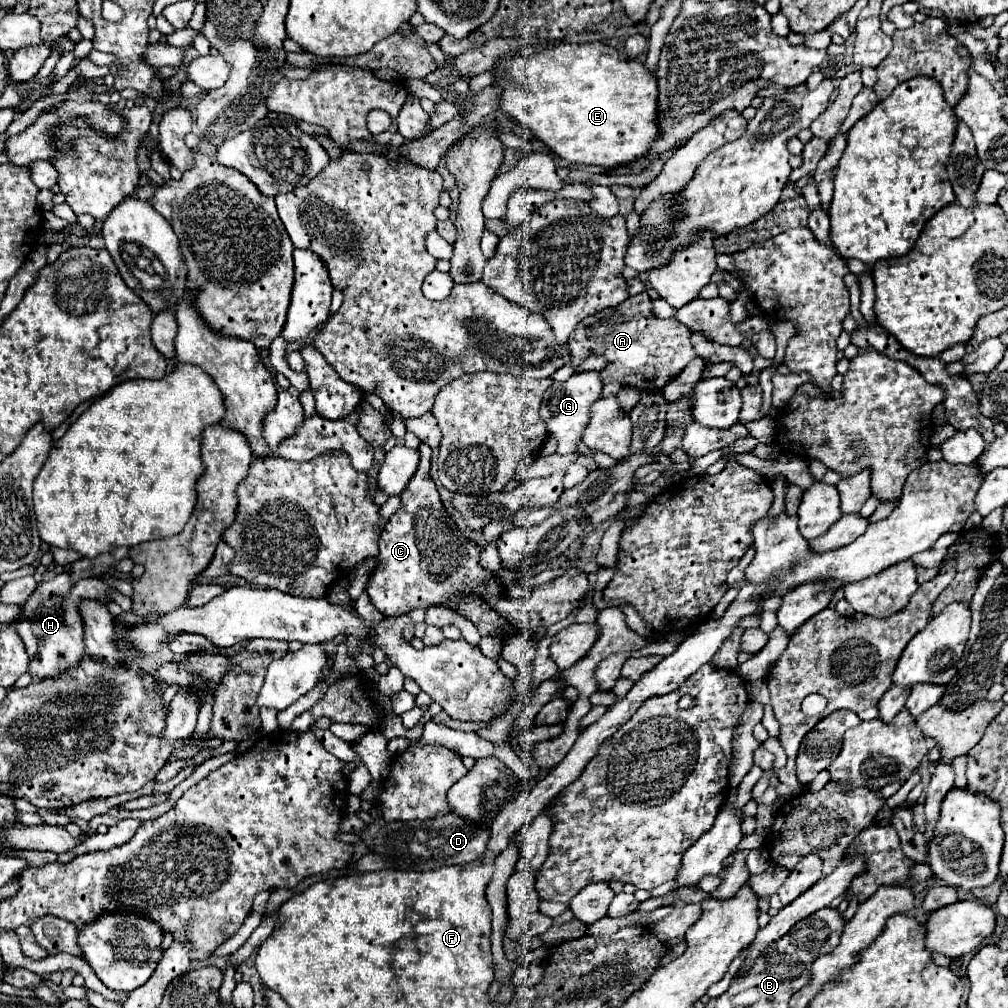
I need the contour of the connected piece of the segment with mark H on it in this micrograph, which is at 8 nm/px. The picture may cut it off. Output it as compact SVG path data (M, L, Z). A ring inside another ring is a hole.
M59 573L51 581L43 581L37 585L35 593L25 603L23 619L15 623L17 633L21 635L31 659L29 673L33 673L35 679L45 679L61 671L69 671L81 661L85 643L79 603L83 599L99 599L101 603L109 603L111 591L113 589L103 579L83 579L81 583L71 585L69 573Z

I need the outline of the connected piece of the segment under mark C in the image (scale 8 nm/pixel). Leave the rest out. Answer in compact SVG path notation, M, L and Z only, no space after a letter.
M421 443L419 453L421 463L401 493L401 507L391 515L379 537L379 567L367 583L371 603L387 617L399 617L417 607L449 607L473 621L481 635L501 639L517 631L535 635L535 631L565 619L589 589L587 573L583 569L569 569L563 577L535 587L525 599L511 599L503 581L479 565L481 547L467 539L447 515L429 475L431 449Z

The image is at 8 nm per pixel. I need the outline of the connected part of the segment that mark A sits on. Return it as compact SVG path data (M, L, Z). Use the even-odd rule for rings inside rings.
M629 299L623 305L583 319L569 335L571 365L577 367L589 355L603 355L609 361L609 365L599 373L603 383L619 381L643 391L661 391L687 367L691 359L697 357L697 353L691 345L691 333L683 323L677 319L651 317L647 311L635 311L635 303L637 301Z

